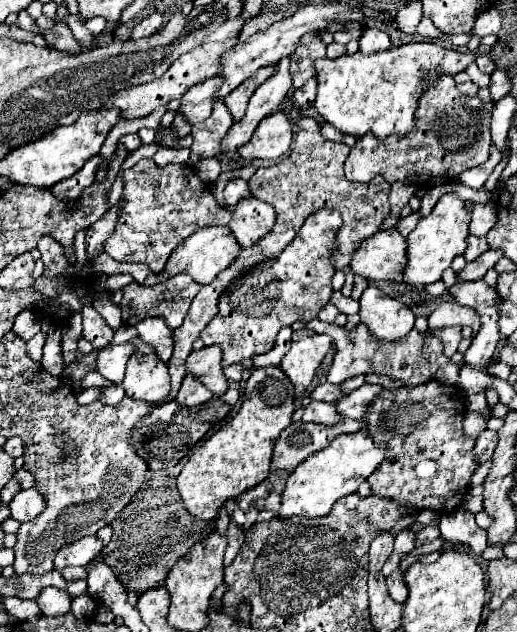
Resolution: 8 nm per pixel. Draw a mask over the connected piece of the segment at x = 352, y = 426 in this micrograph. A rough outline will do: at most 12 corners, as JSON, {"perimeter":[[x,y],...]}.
{"perimeter":[[366,421],[292,423],[274,447],[272,469],[294,469]]}

